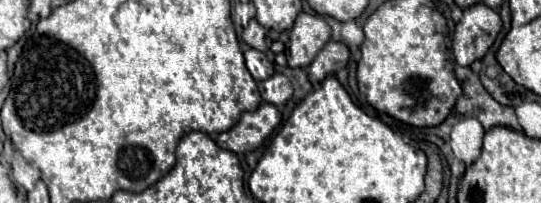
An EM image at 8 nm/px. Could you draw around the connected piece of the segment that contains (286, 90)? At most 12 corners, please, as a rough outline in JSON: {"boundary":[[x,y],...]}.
{"boundary":[[281,73],[261,81],[261,97],[273,105],[293,95],[289,79]]}

